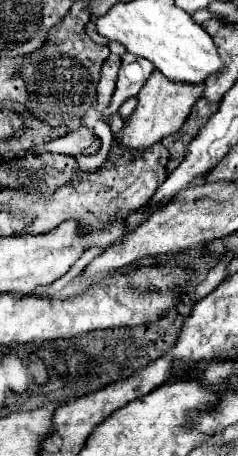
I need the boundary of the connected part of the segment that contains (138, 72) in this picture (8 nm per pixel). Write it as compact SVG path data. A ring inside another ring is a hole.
M124 53L122 55L122 67L118 73L116 91L112 95L110 107L104 113L104 119L108 119L112 113L116 113L128 97L136 97L152 71L154 71L154 65L150 61L136 57L136 55L130 55L130 53Z

